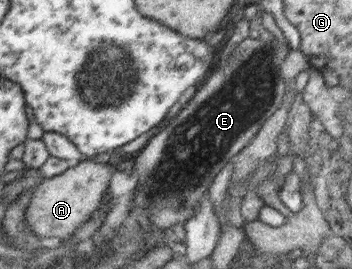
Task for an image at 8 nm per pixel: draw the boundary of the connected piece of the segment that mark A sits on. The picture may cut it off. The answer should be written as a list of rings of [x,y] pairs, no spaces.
[[[92,158],[77,161],[60,175],[42,179],[40,185],[34,189],[26,209],[27,226],[50,244],[71,239],[93,212],[100,208],[115,171],[111,164],[97,163]]]

